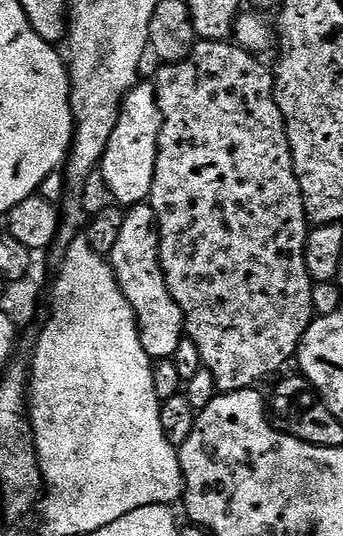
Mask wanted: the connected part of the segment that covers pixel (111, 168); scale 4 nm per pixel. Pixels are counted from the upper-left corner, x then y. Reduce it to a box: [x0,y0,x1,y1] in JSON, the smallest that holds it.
[99,83,161,206]

